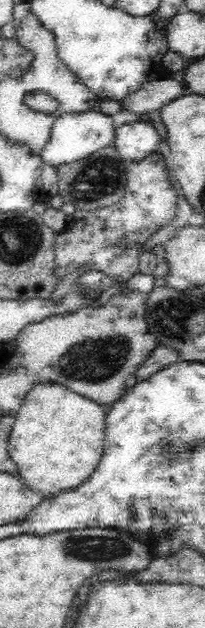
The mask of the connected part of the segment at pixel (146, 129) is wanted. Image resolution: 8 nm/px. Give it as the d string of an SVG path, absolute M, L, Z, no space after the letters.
M138 120L117 127L113 146L121 154L121 159L133 163L156 152L159 139L160 136L150 122Z

